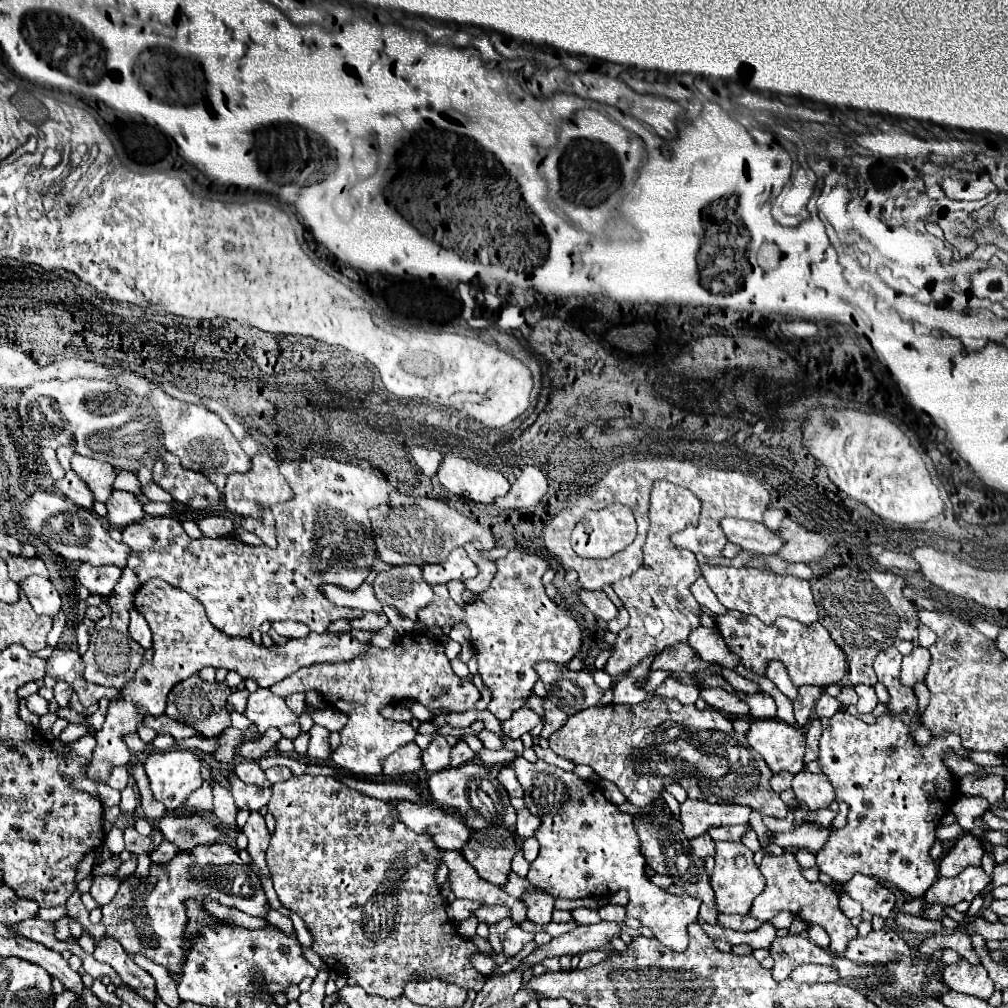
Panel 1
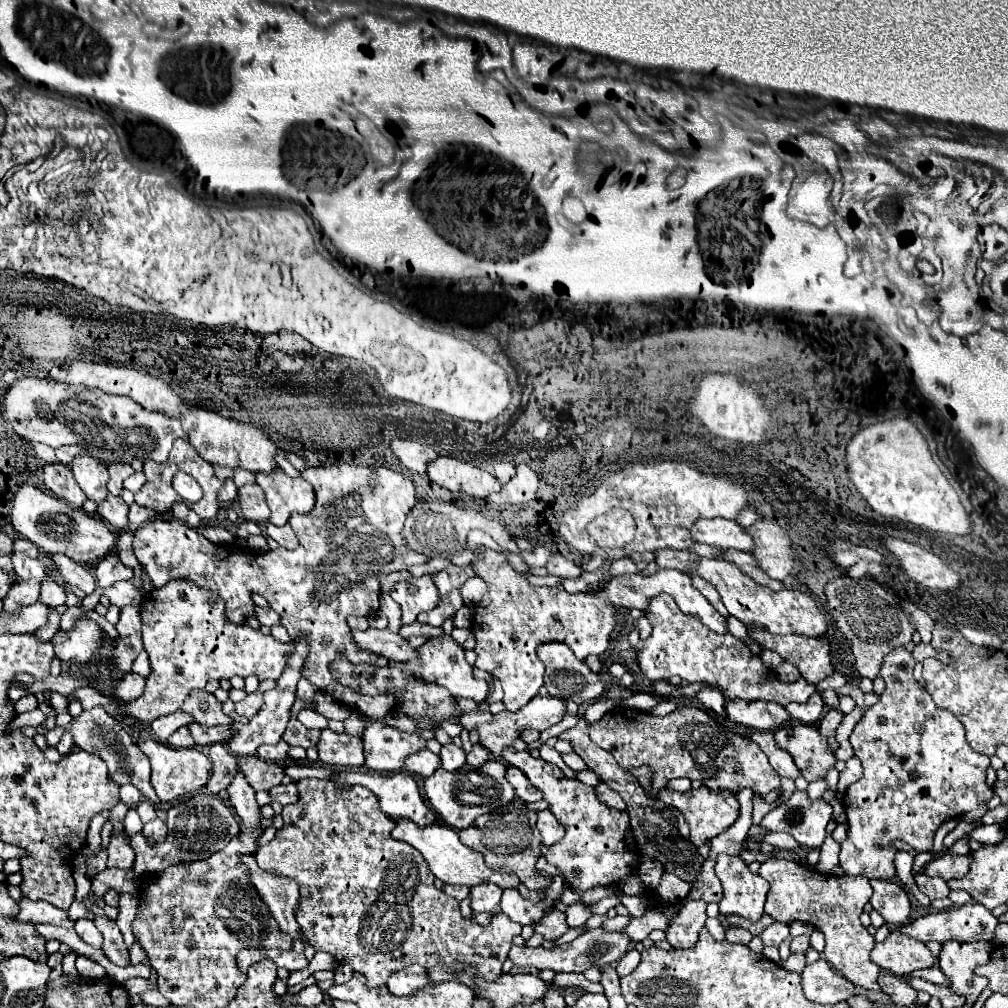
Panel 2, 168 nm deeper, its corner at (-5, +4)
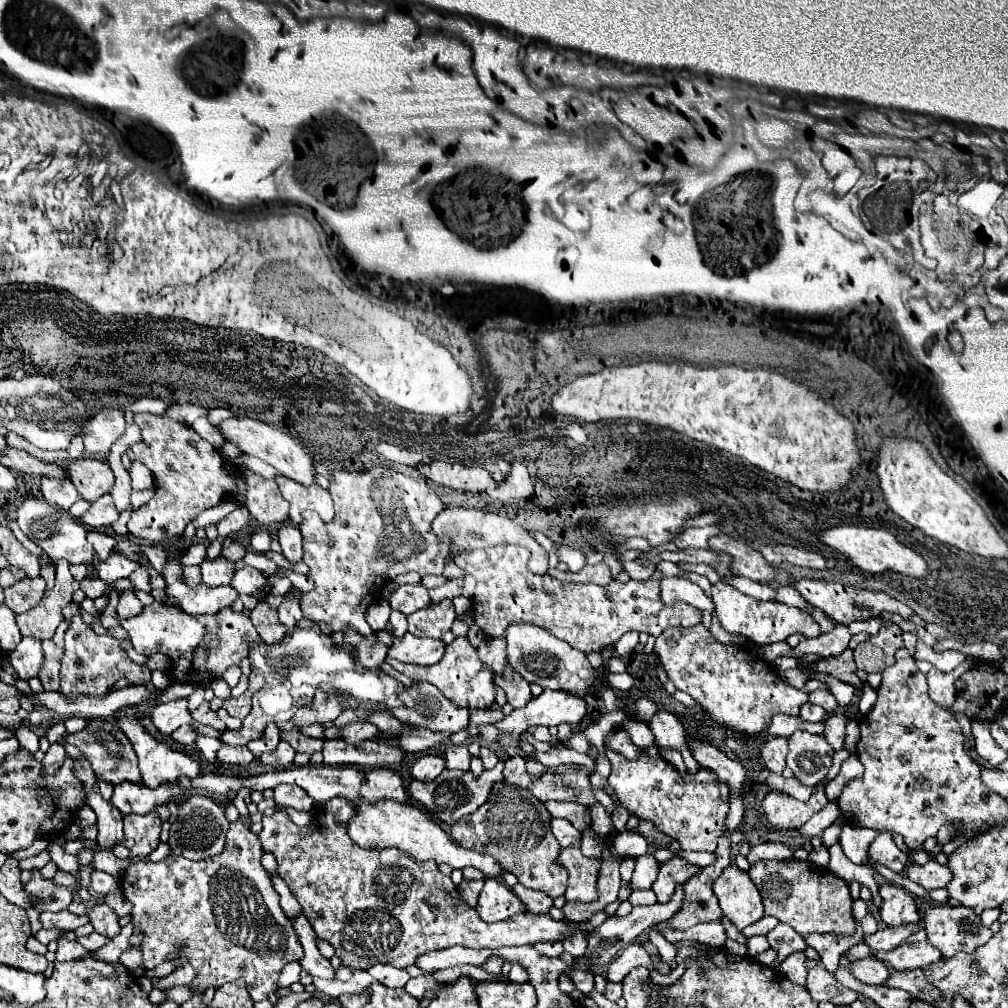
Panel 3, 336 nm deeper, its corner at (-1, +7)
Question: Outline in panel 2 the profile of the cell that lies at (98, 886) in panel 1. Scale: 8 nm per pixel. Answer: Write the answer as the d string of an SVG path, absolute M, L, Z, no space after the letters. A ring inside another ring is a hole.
M124 831L114 833L108 845L108 869L120 867L120 869L132 869L134 863L134 851L130 847L130 839Z

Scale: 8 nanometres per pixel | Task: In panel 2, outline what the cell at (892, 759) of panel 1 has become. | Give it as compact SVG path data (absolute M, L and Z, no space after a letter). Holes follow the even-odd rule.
M896 647L884 659L880 675L886 681L886 689L880 695L880 701L864 713L862 721L850 735L854 755L862 761L864 777L850 785L842 797L842 805L848 817L848 839L840 843L840 865L848 875L864 875L868 879L894 879L896 849L892 847L892 841L902 839L918 853L930 851L934 833L944 821L966 815L980 803L994 797L992 787L986 783L990 758L976 753L966 743L964 725L954 719L954 715L934 705L928 691L922 689L914 679L914 665L914 657L904 647Z

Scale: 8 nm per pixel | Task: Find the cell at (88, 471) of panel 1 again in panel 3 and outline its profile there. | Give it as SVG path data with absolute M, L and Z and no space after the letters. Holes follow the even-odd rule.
M80 458L68 464L68 474L80 492L80 496L88 502L94 502L102 494L110 492L114 484L114 474L108 462L98 458Z

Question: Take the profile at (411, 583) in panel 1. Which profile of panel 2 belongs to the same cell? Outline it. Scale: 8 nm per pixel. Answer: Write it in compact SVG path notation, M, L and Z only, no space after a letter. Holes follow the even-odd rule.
M412 577L410 581L400 581L390 591L392 599L402 609L402 621L404 625L410 625L416 621L418 613L430 611L438 605L438 591L432 583L432 577Z

